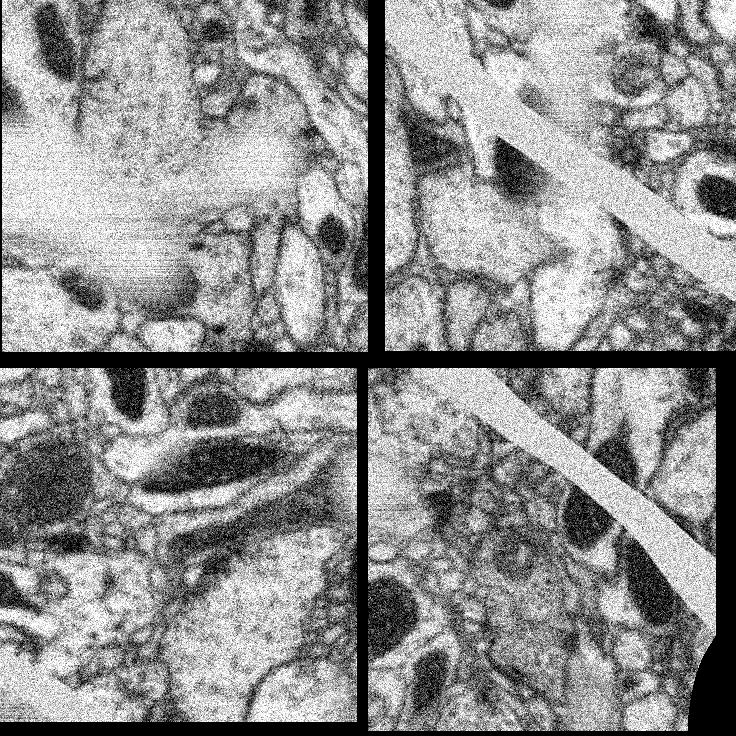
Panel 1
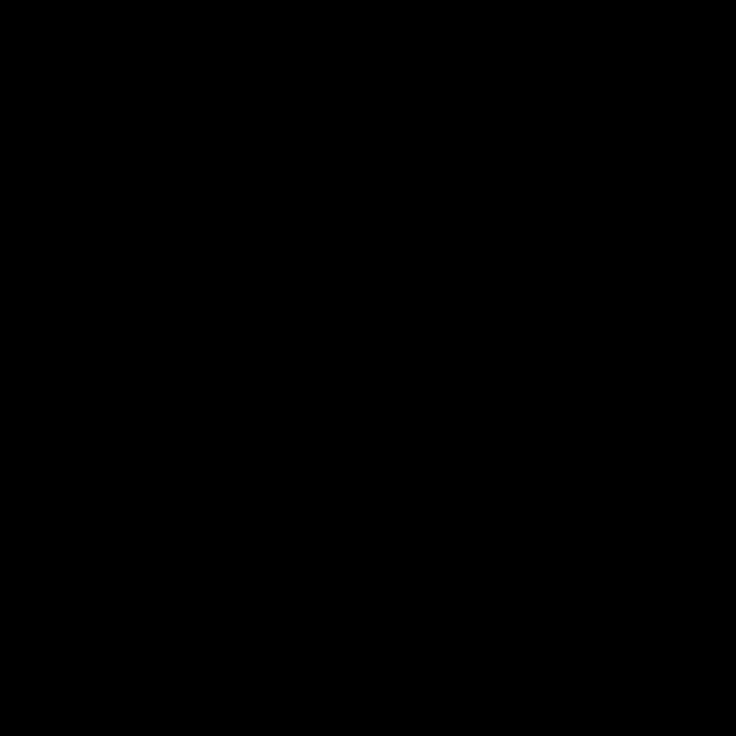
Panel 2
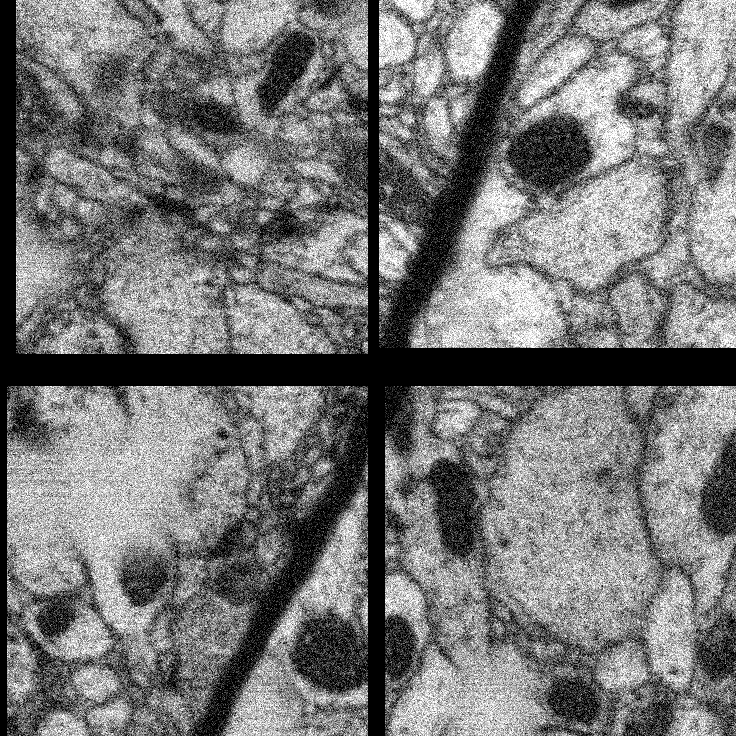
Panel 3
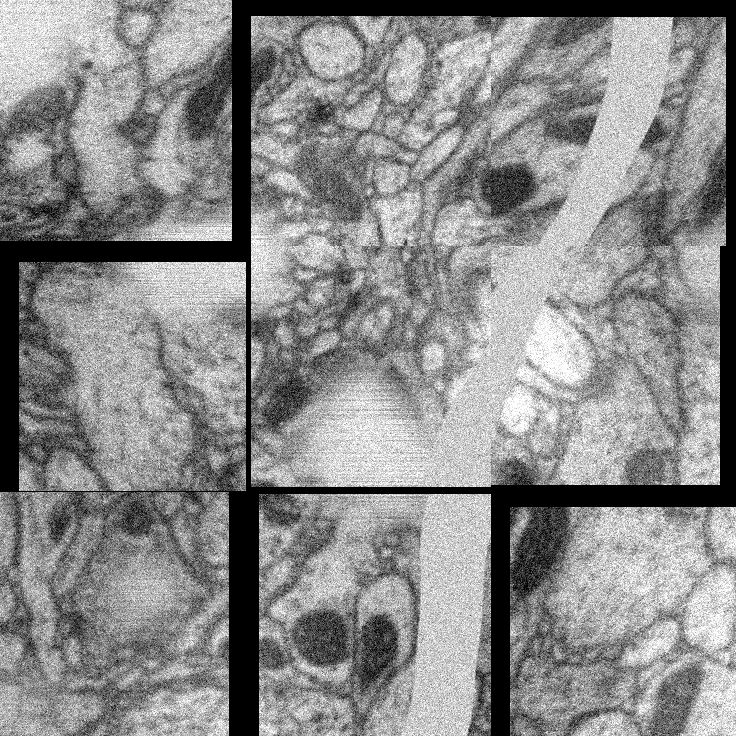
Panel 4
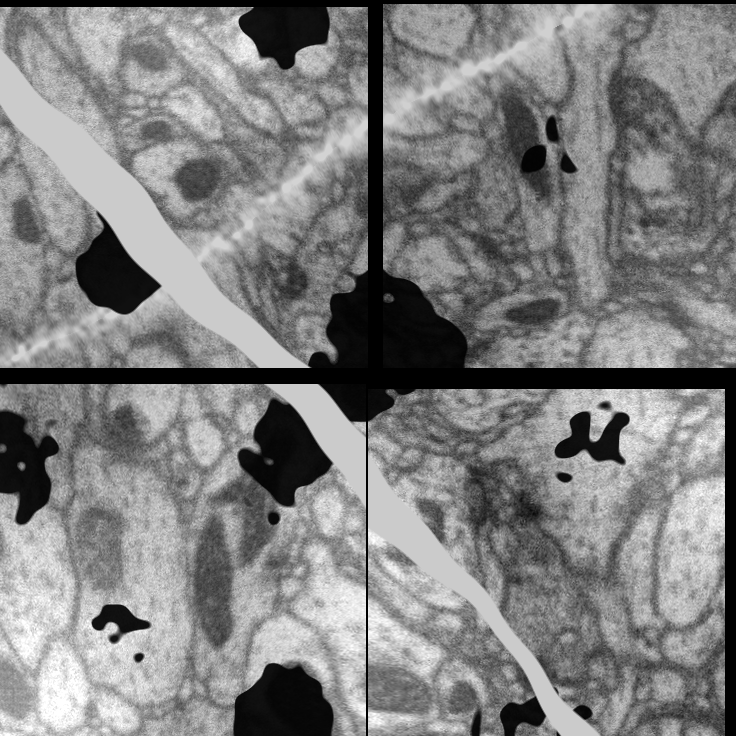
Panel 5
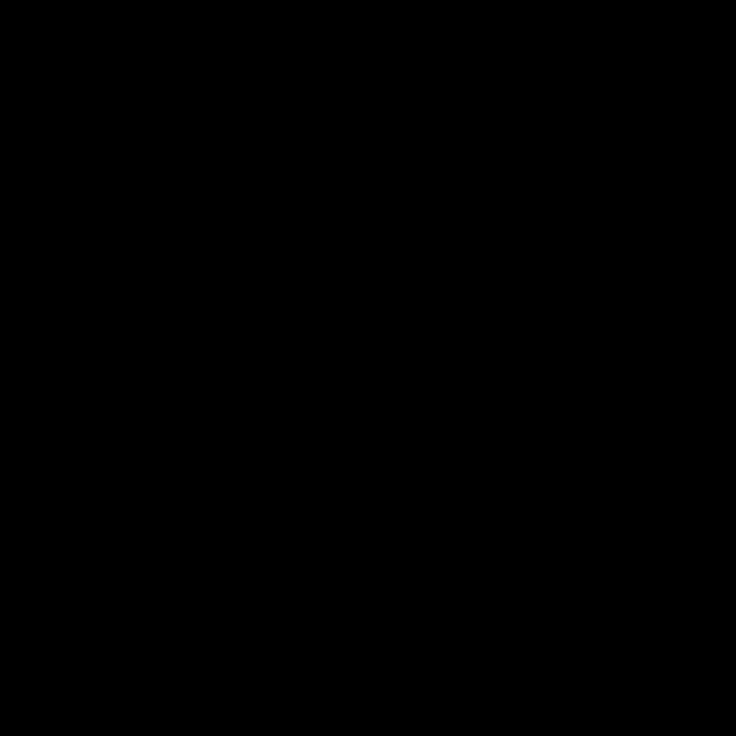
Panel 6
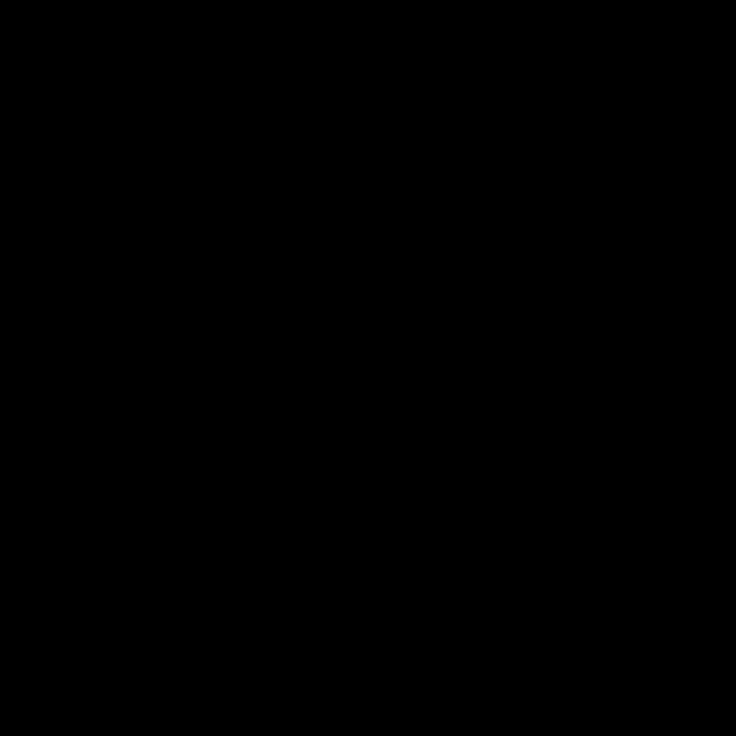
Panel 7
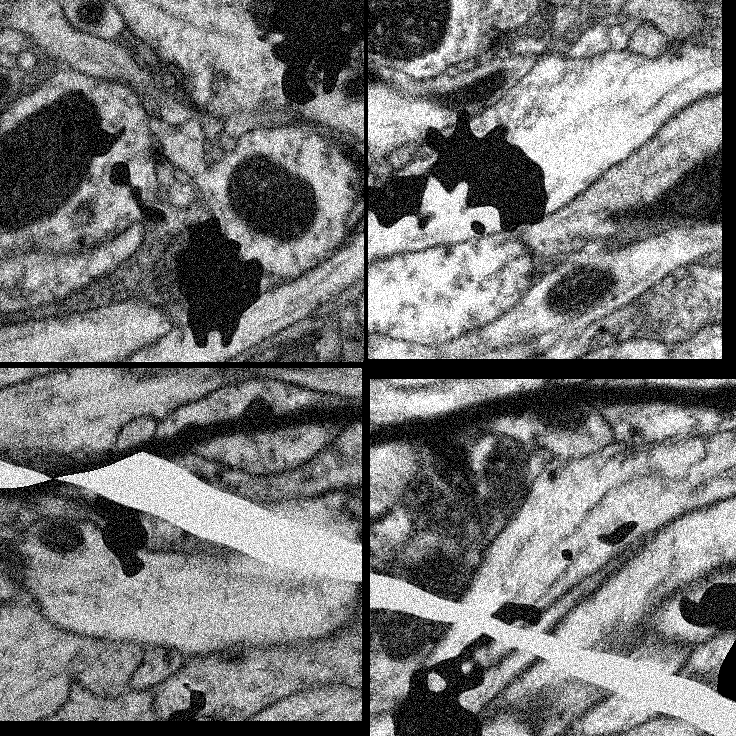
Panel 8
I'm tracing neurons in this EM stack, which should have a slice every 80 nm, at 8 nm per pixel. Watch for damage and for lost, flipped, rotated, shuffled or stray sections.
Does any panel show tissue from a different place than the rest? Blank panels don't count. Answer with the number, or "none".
8

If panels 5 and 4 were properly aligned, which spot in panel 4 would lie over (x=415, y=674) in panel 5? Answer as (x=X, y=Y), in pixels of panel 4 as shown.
(x=299, y=630)

